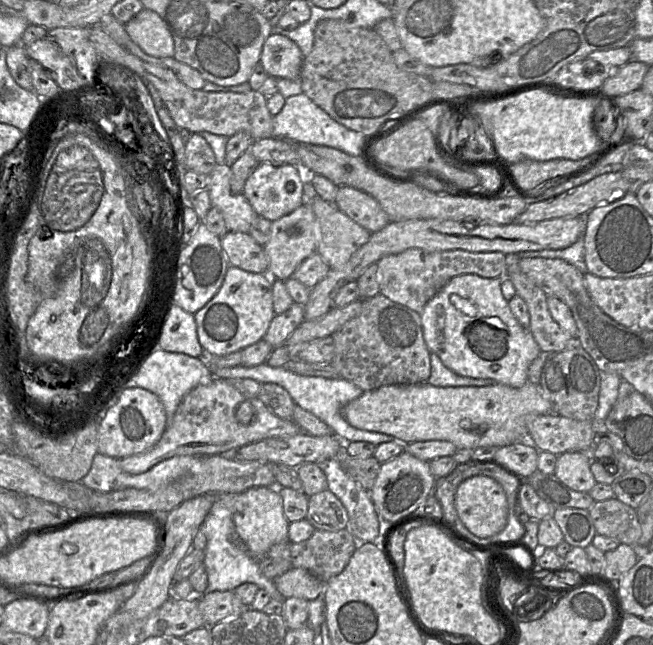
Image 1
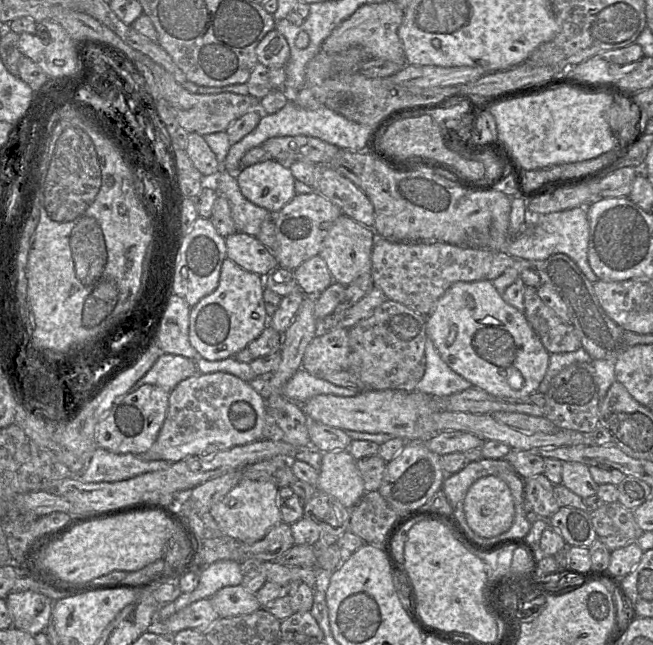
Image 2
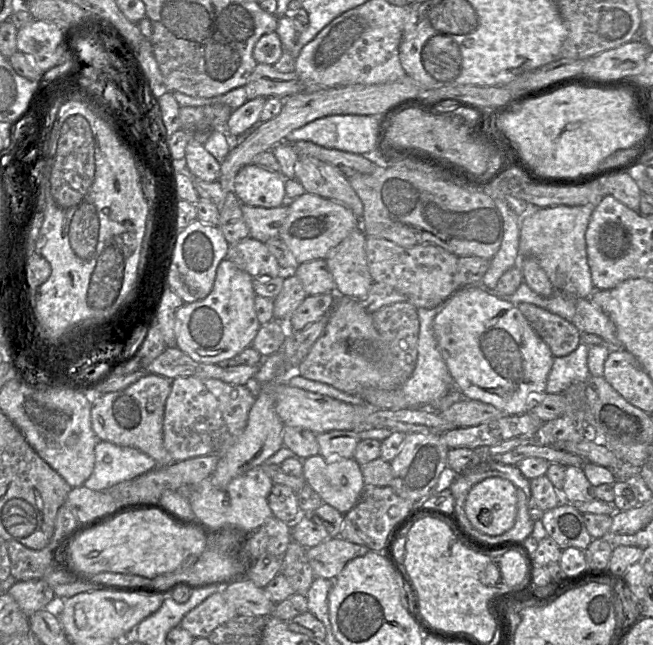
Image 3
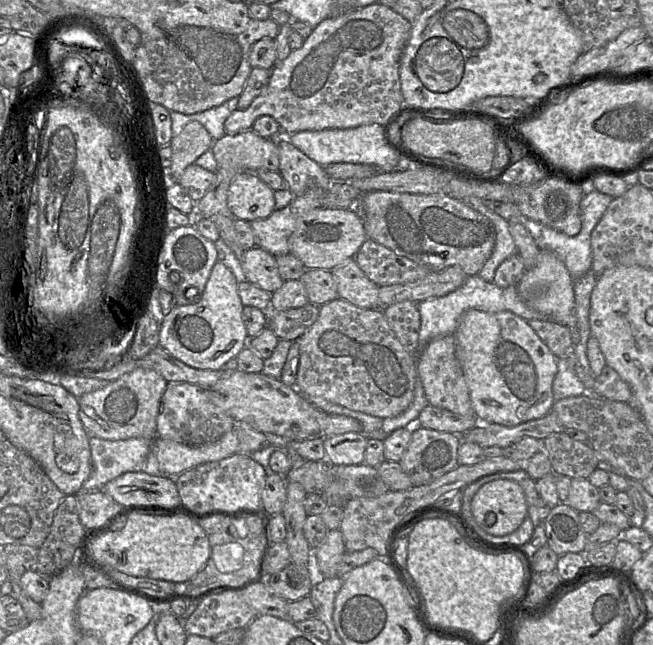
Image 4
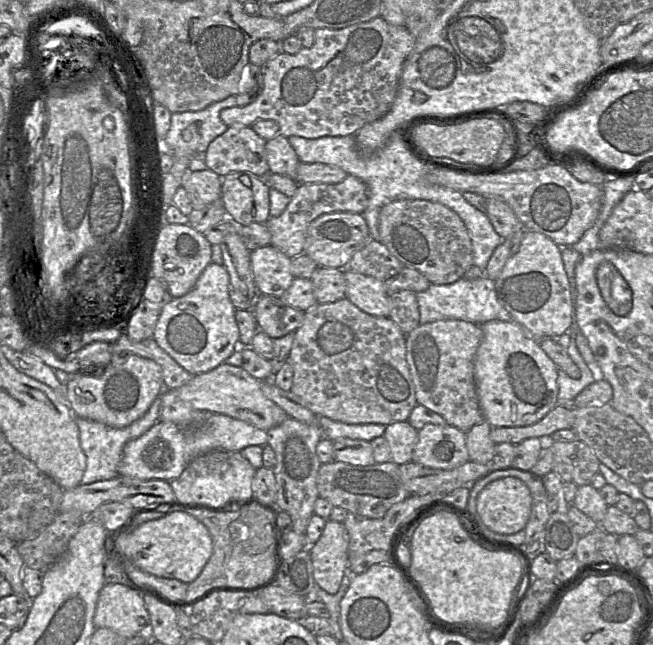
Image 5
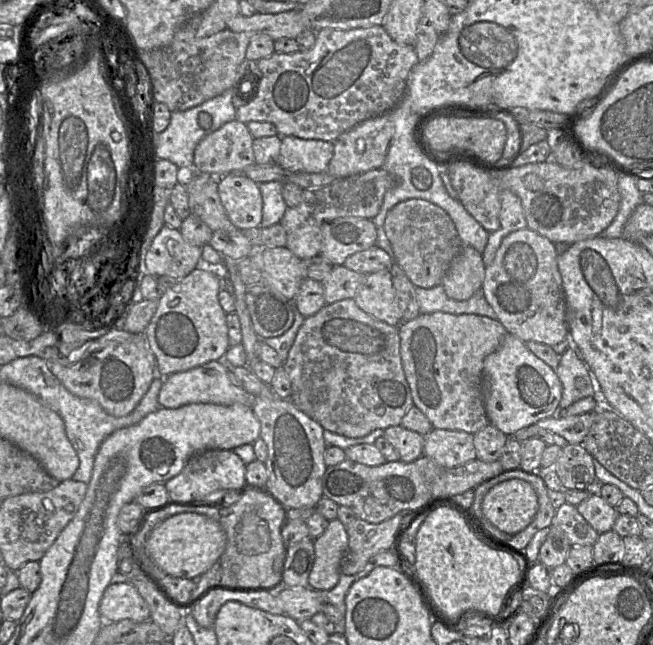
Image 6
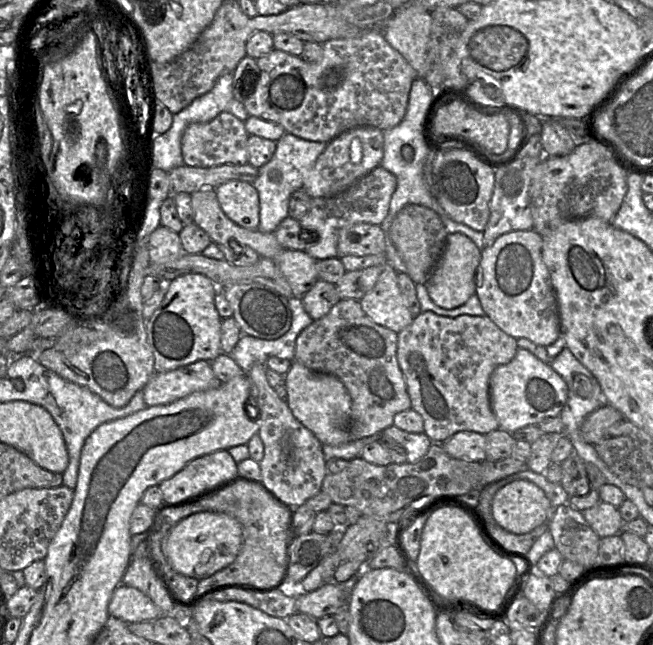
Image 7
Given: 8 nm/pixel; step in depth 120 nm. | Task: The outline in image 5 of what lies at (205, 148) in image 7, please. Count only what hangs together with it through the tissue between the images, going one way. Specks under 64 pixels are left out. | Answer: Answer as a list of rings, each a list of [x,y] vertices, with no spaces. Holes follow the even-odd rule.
[[[230,126],[209,144],[204,154],[206,167],[221,178],[232,172],[265,177],[270,173],[265,144],[251,127]]]

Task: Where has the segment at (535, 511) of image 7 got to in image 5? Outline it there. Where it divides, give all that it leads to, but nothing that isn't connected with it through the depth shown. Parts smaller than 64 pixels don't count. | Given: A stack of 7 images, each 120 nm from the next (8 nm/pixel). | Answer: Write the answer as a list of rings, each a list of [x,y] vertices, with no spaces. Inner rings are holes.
[[[505,477],[489,483],[478,495],[476,509],[482,523],[503,535],[523,530],[531,514],[532,497],[519,479]]]

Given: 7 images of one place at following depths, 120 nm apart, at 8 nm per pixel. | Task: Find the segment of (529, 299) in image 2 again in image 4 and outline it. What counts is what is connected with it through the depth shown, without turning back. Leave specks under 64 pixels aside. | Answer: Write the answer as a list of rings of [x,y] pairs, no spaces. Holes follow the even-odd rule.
[[[532,319],[527,323],[557,358],[567,357],[573,353],[569,327],[553,320]]]

